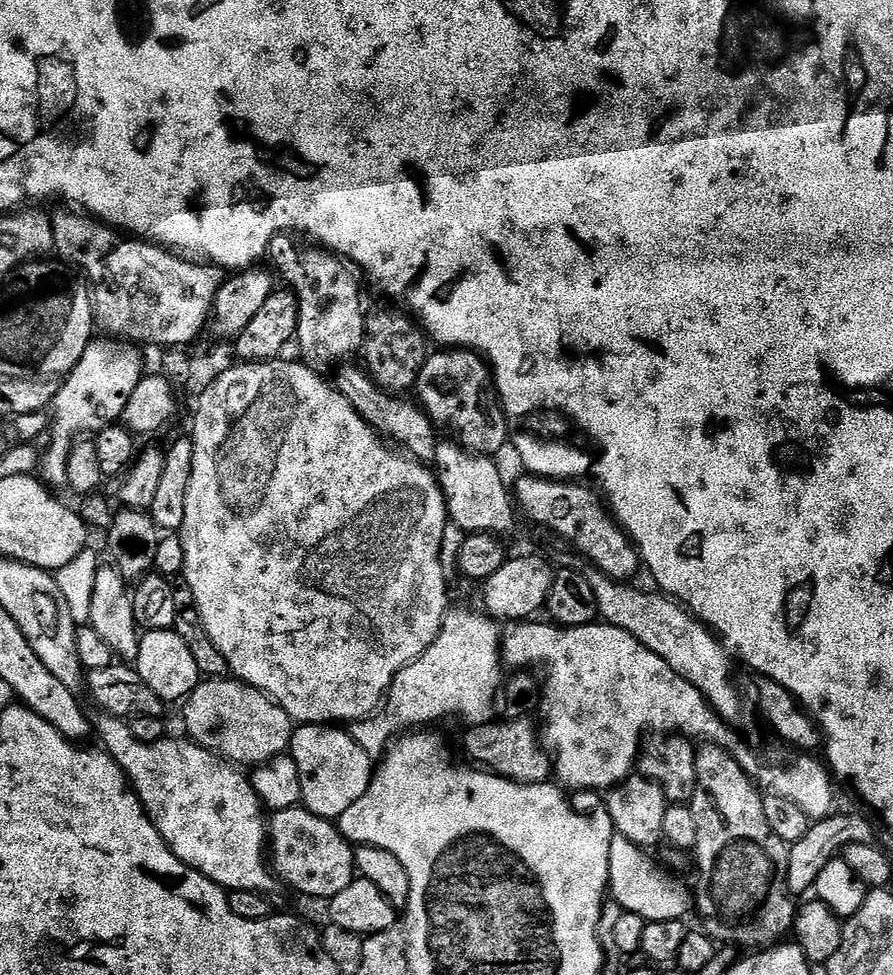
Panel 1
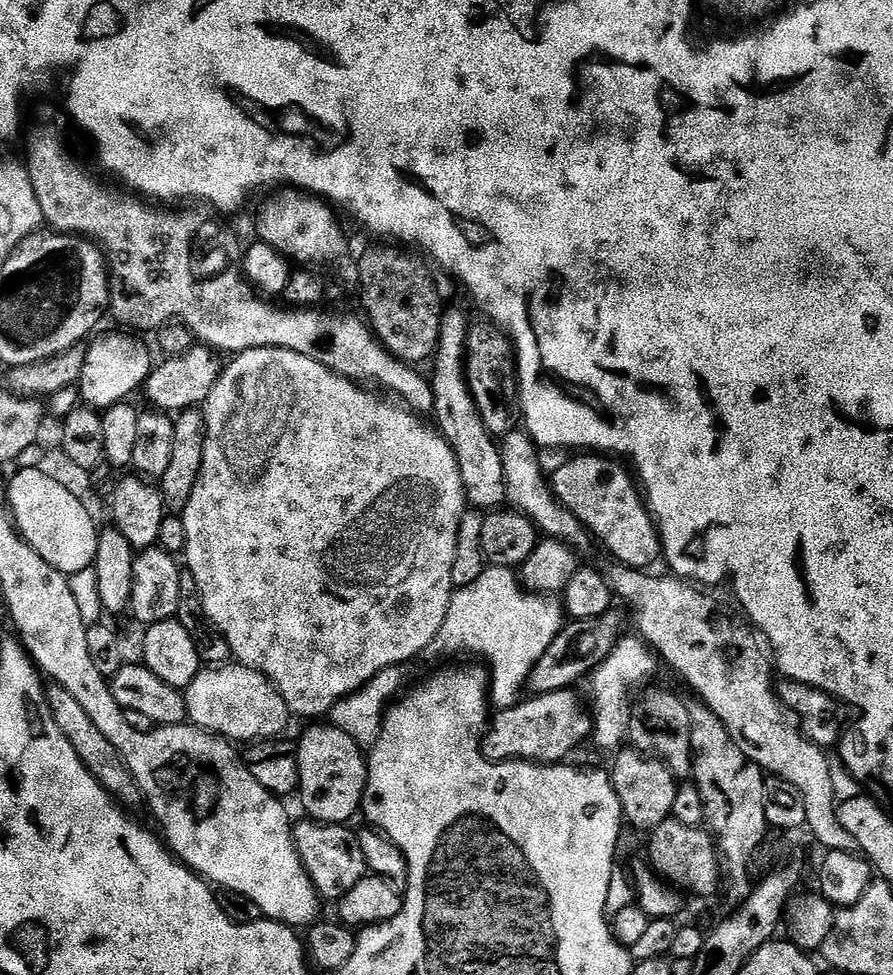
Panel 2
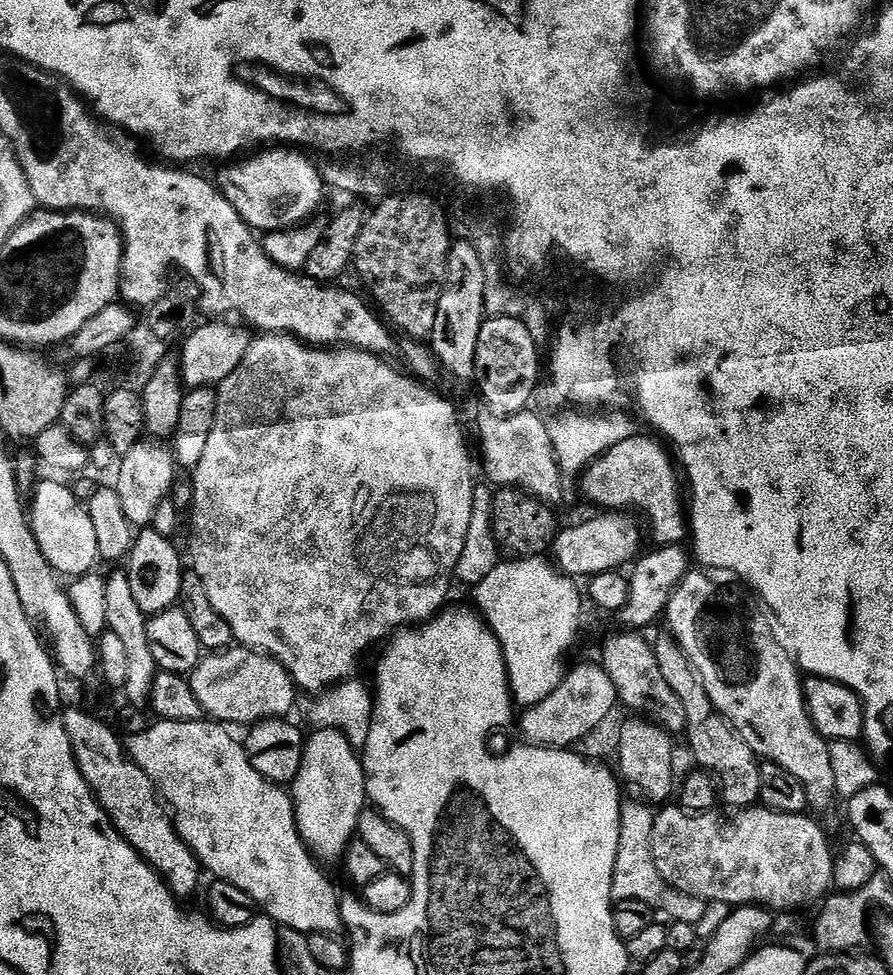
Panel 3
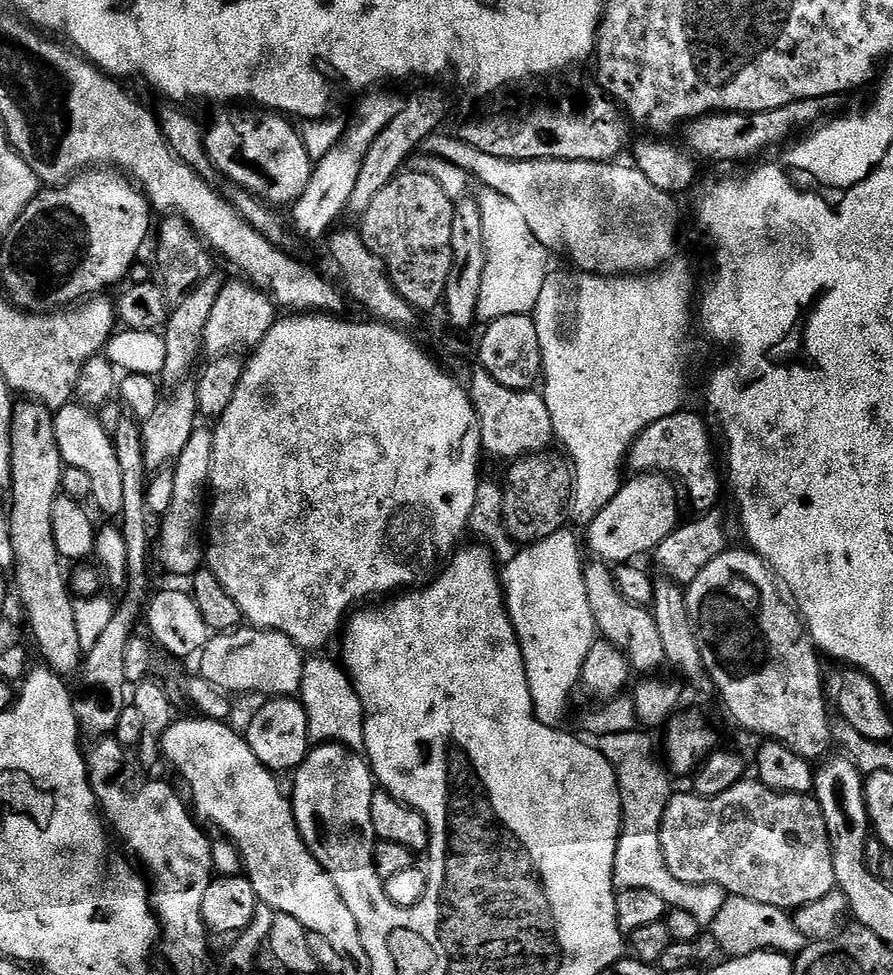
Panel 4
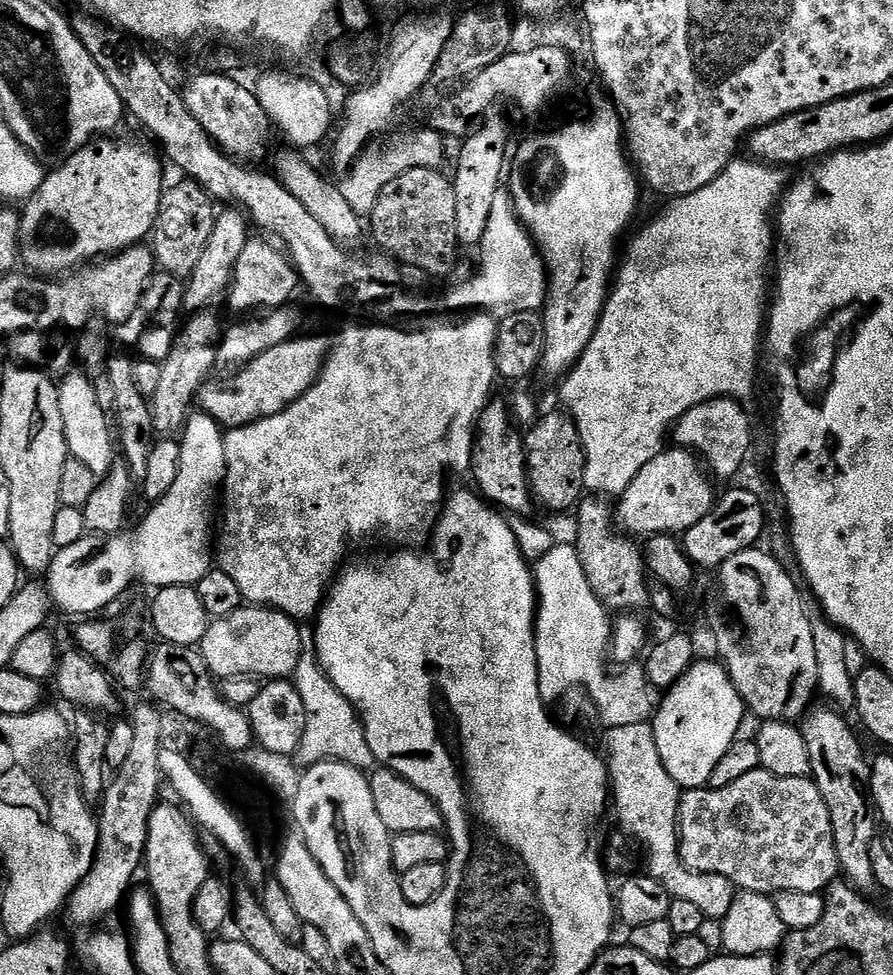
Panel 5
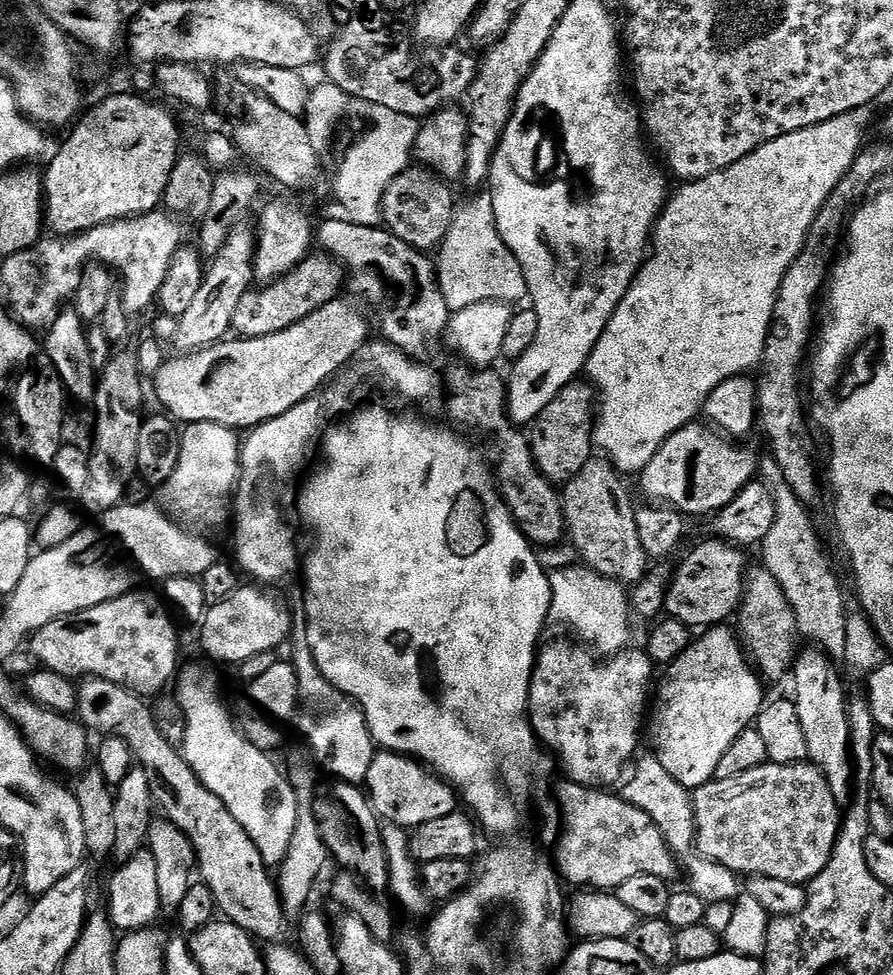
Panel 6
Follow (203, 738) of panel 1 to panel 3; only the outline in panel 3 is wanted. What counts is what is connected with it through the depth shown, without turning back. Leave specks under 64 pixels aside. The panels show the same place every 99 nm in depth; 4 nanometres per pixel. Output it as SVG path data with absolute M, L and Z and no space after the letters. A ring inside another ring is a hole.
M233 646L223 652L205 655L200 663L190 673L190 683L194 690L194 698L203 706L205 713L213 721L225 726L244 724L251 726L261 720L275 720L289 715L288 711L296 704L298 689L292 680L292 675L284 669L283 663L262 652L257 652L243 646Z

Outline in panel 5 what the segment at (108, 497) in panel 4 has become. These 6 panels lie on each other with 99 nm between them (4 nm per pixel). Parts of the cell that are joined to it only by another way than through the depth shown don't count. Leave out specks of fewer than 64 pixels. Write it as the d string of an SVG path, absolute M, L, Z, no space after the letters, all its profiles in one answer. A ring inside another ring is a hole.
M67 371L59 381L59 406L62 411L63 426L66 430L66 440L69 455L78 461L86 463L94 471L97 478L102 478L115 463L116 446L112 437L110 418L100 402L100 398L85 371Z

